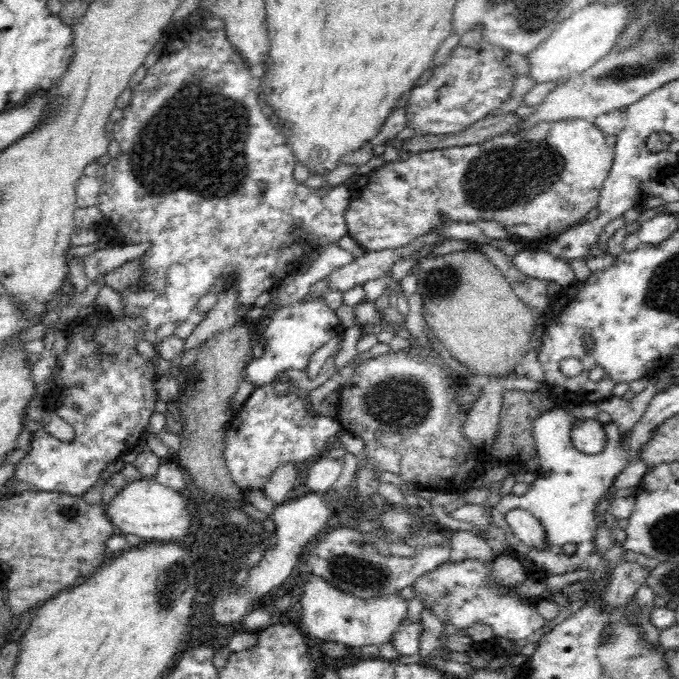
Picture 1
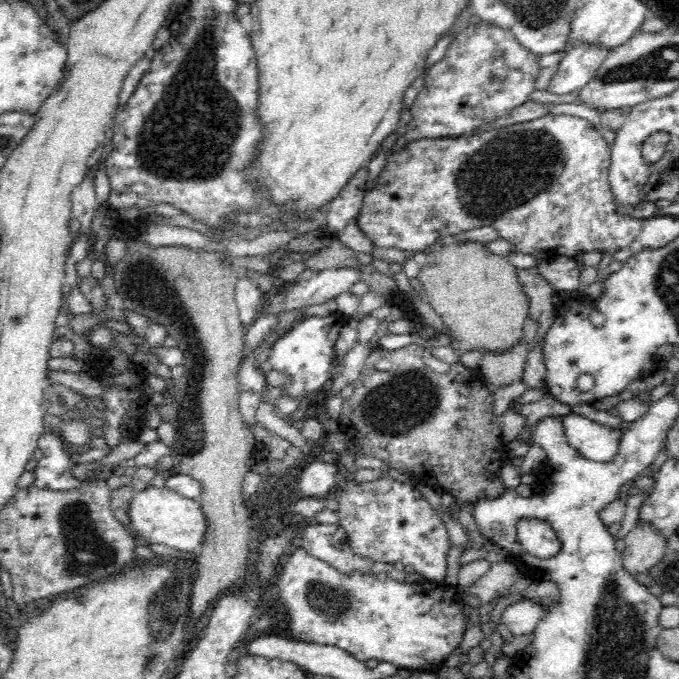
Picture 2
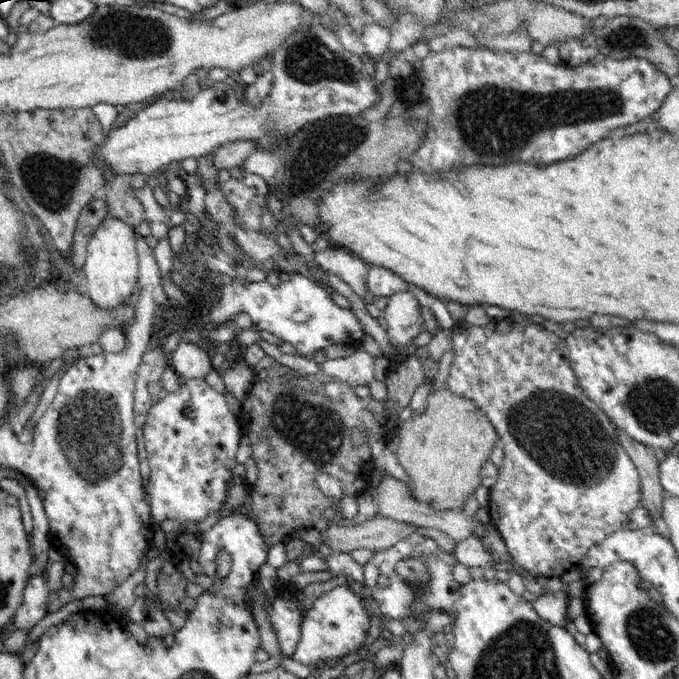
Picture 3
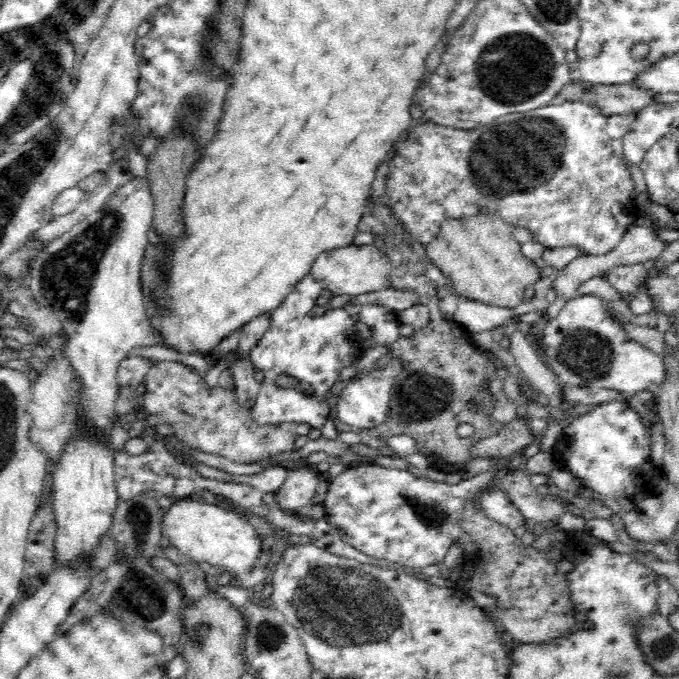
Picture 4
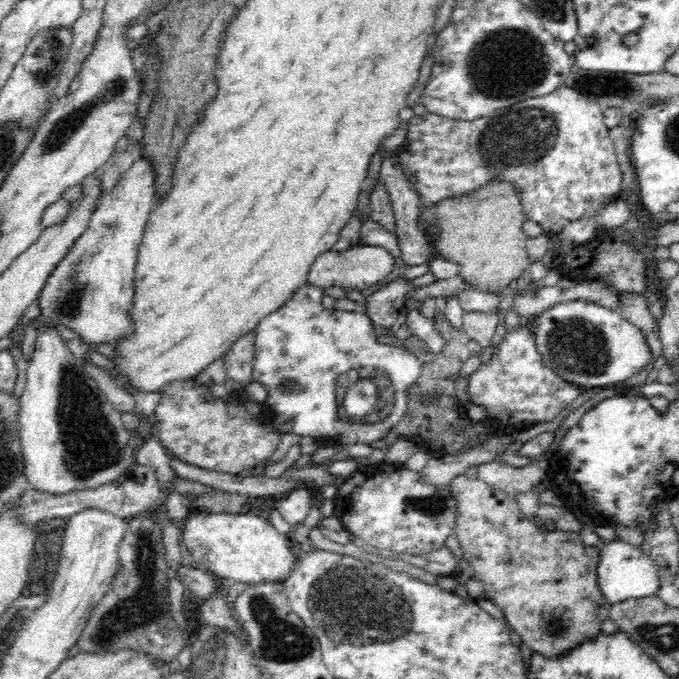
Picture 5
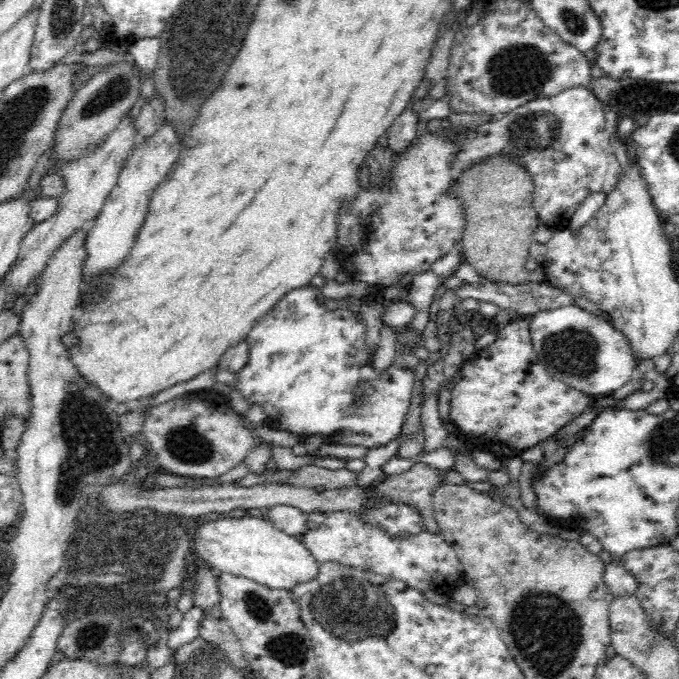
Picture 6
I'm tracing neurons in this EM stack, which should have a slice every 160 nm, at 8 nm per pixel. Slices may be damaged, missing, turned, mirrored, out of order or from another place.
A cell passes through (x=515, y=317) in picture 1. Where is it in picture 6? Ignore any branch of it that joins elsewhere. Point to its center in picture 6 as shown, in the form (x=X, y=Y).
(x=500, y=223)

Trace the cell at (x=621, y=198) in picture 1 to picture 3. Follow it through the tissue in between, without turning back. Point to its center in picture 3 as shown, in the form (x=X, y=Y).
(x=655, y=560)

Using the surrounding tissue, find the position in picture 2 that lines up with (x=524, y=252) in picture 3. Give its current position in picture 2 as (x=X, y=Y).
(x=324, y=136)

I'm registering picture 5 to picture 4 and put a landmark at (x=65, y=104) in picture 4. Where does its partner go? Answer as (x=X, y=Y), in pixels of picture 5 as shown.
(x=58, y=113)

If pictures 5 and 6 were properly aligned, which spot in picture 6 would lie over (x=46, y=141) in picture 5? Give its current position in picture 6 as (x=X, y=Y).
(x=53, y=132)

